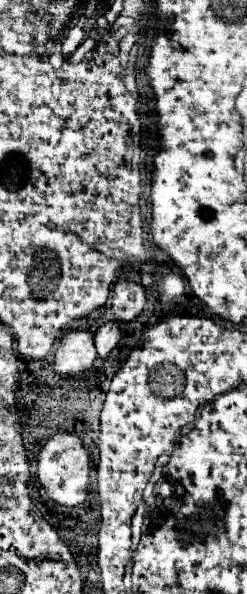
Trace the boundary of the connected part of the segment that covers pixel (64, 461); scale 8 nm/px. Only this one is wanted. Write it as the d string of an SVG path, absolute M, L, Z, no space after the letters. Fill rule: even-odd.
M56 433L46 441L38 455L38 483L58 505L74 508L86 501L90 483L90 459L82 439L76 433Z

